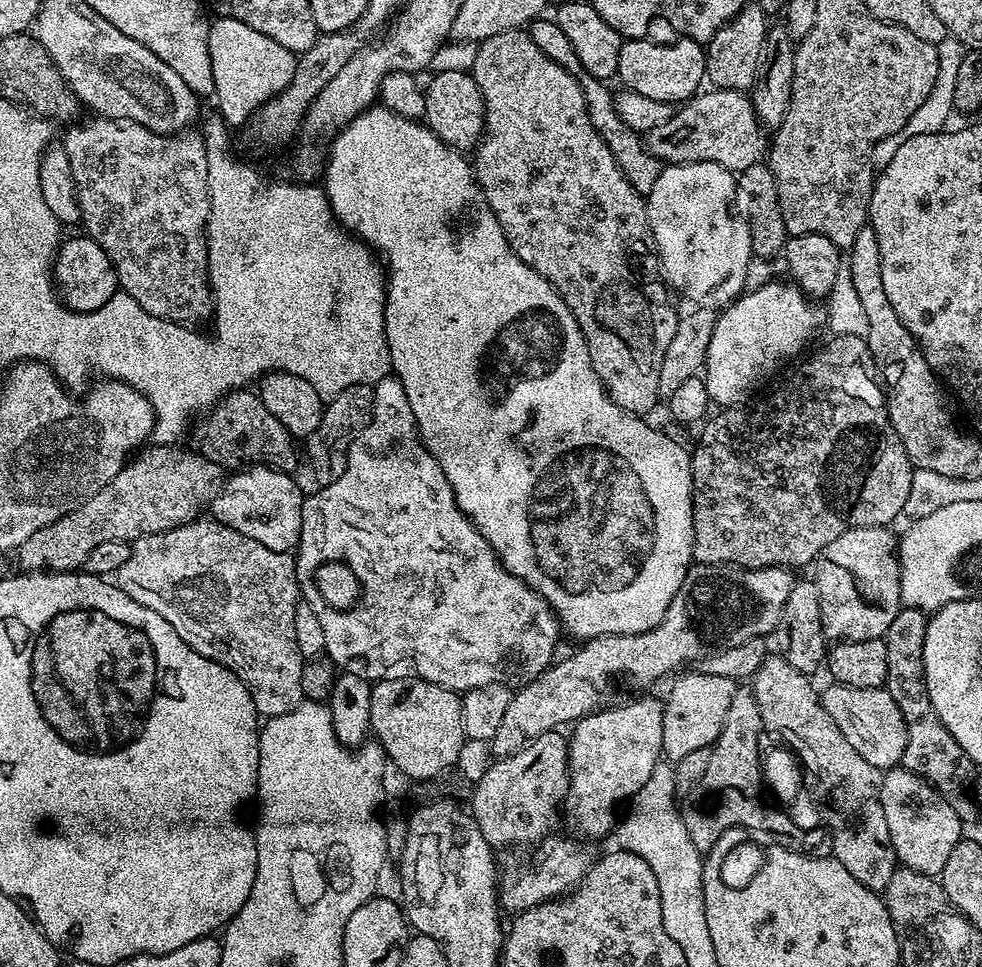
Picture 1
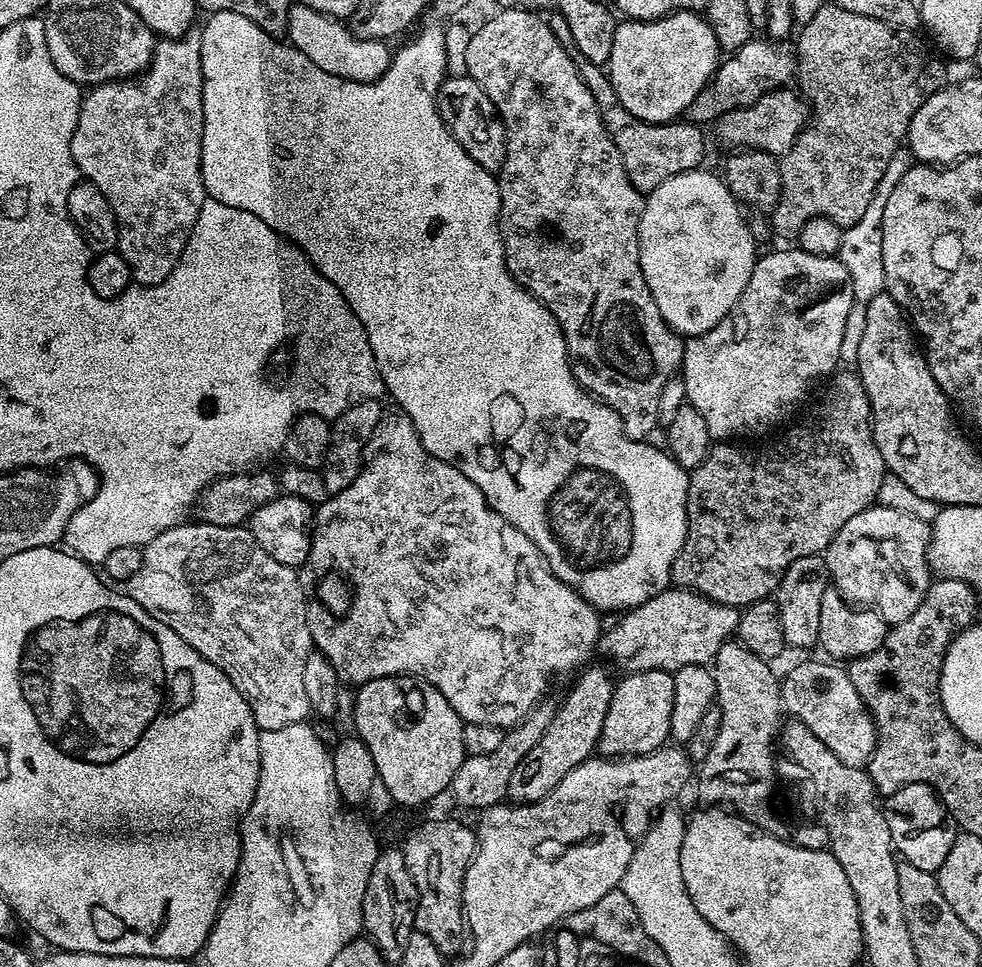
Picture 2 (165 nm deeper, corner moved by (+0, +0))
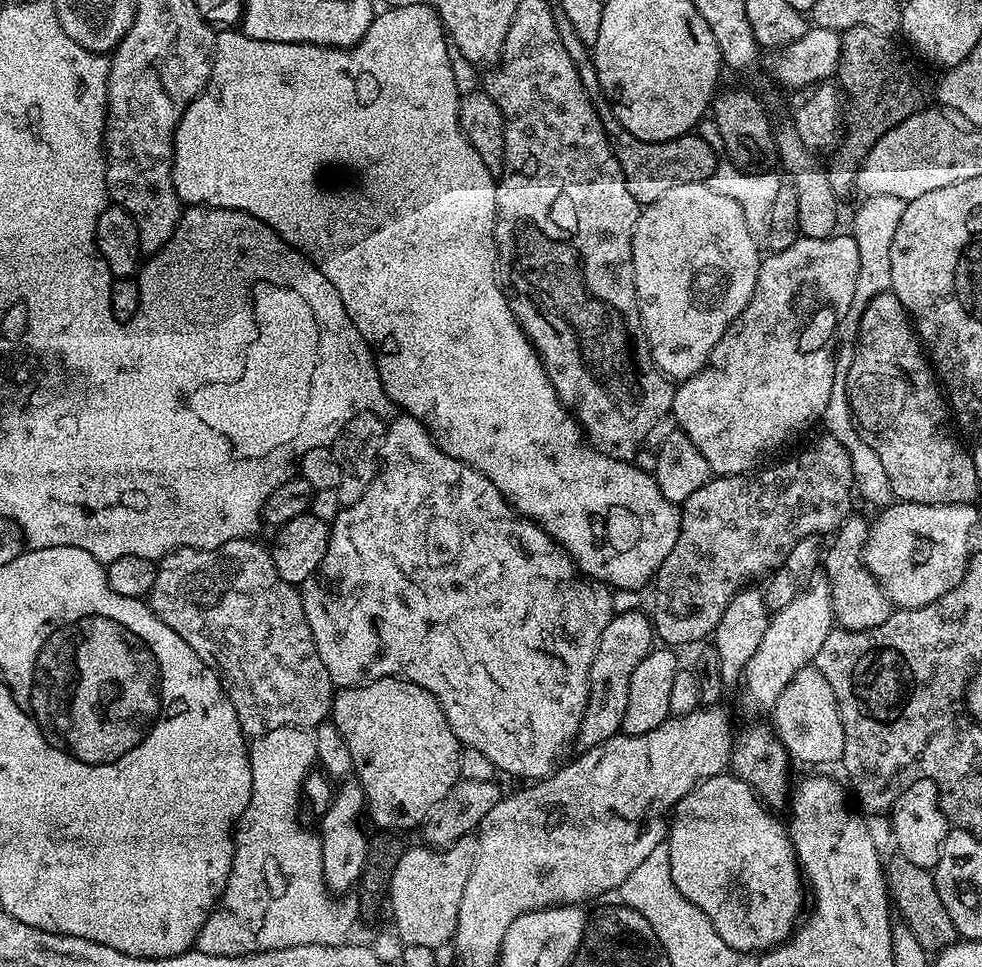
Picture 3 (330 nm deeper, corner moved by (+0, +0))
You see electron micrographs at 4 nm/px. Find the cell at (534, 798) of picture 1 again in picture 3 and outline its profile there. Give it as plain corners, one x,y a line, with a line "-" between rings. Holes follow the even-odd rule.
644,610
618,612
602,630
602,638
596,647
594,662
588,675
588,709
580,723
574,744
577,749
587,750
621,735
622,718
626,718
626,702
630,695
630,677
638,662
654,647
654,625

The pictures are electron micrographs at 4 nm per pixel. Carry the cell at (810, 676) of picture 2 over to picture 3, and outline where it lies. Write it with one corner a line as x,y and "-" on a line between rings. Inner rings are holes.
815,666
798,670
790,678
790,686
778,694
778,702
770,709
771,727
776,736
784,743
784,748
793,761
801,760
804,764
832,764
844,759
844,731
838,702
830,682
822,678

